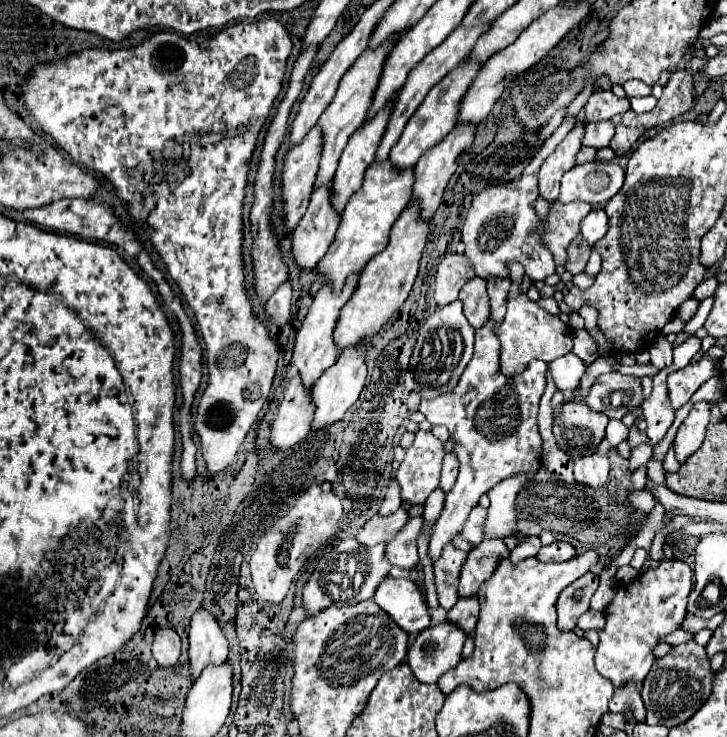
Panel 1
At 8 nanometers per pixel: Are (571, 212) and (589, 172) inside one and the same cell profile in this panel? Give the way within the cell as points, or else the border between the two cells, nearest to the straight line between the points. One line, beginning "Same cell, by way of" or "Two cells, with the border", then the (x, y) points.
Two cells, with the border (557, 202), (563, 204), (573, 202), (584, 202), (593, 206), (593, 208)

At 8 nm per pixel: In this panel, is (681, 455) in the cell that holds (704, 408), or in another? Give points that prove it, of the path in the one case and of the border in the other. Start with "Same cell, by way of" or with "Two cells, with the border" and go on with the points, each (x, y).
Same cell, by way of (697, 432)

